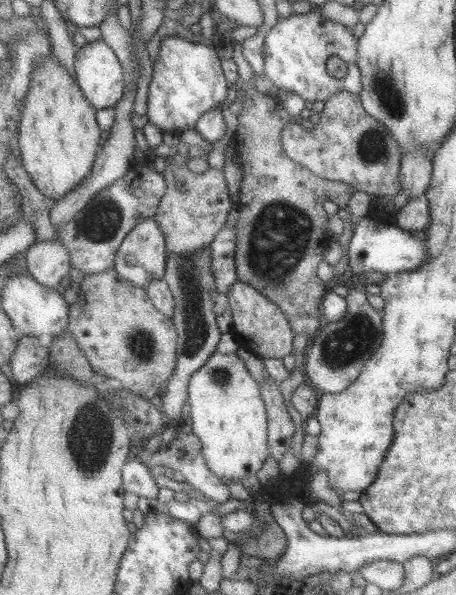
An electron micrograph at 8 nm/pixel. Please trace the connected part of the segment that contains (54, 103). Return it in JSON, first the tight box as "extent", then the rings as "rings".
{"extent":[16,57,101,201],"rings":[[[43,57],[34,64],[16,133],[21,166],[48,201],[60,199],[90,173],[101,132],[95,111],[85,100],[76,79],[67,74],[55,57]]]}

